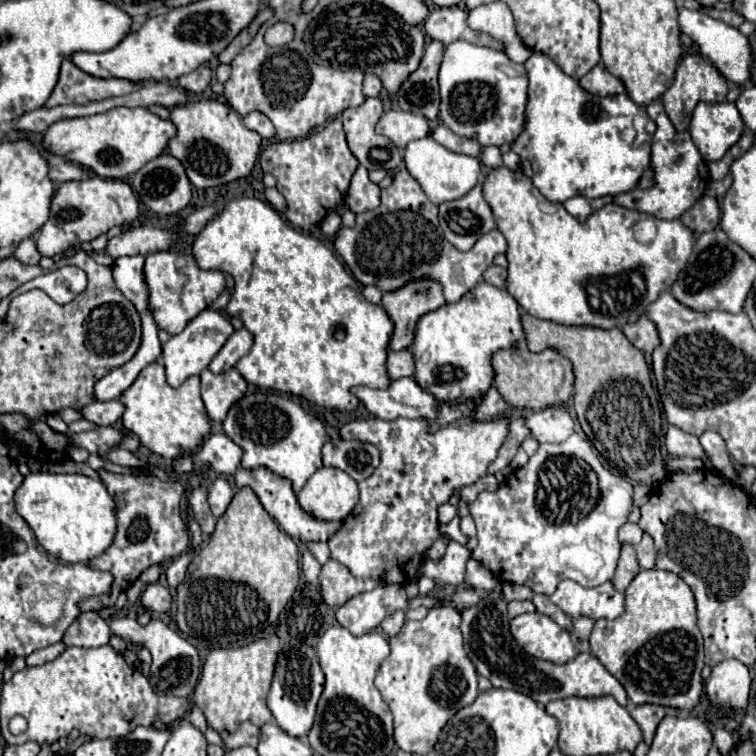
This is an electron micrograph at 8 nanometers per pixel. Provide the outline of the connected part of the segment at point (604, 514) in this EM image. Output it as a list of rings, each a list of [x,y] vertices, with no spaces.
[[[574,432],[568,440],[564,440],[560,444],[540,444],[538,452],[534,456],[530,456],[530,460],[528,460],[528,464],[524,468],[518,468],[496,492],[482,492],[470,504],[470,514],[472,514],[472,518],[476,522],[476,530],[478,530],[478,546],[472,550],[472,558],[478,560],[484,568],[488,568],[500,580],[528,586],[536,594],[546,594],[546,596],[552,594],[562,580],[574,580],[574,582],[578,582],[578,584],[582,584],[586,588],[594,588],[594,586],[600,586],[600,584],[608,582],[614,576],[614,570],[616,570],[616,564],[618,564],[618,556],[620,556],[618,528],[628,520],[630,510],[632,510],[632,486],[630,486],[630,482],[624,476],[620,476],[620,474],[608,472],[600,464],[600,460],[596,458],[592,444],[586,438],[582,438],[582,436],[578,436]]]

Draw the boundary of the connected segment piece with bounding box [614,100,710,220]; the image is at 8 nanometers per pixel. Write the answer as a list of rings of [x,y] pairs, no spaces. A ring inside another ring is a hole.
[[[660,100],[650,102],[646,106],[646,112],[658,126],[658,130],[654,134],[654,142],[652,142],[652,160],[650,160],[650,168],[654,172],[654,184],[642,196],[634,196],[632,192],[624,192],[624,194],[618,194],[614,198],[614,202],[618,206],[628,208],[628,210],[646,212],[646,214],[662,218],[662,220],[676,220],[686,210],[690,210],[694,206],[694,202],[700,200],[702,194],[706,192],[708,178],[710,178],[708,166],[702,160],[698,148],[694,146],[690,132],[676,132],[674,130]]]

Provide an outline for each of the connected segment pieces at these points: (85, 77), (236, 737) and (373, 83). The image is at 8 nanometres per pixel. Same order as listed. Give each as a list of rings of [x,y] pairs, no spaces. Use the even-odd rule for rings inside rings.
[[[70,58],[62,62],[60,78],[50,94],[46,106],[60,106],[60,104],[88,104],[92,100],[104,100],[110,96],[130,94],[144,86],[144,82],[128,82],[122,78],[96,78],[76,64]]]
[[[242,722],[240,728],[234,734],[222,734],[222,740],[228,748],[240,748],[240,746],[254,746],[260,740],[260,728],[252,722]]]
[[[366,74],[364,78],[364,94],[366,96],[378,96],[382,90],[382,82],[376,74]]]

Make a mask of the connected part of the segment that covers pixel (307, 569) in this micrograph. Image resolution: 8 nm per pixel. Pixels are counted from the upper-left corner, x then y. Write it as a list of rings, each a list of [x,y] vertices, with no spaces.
[[[310,552],[302,554],[302,572],[310,584],[318,584],[318,574],[320,574],[320,564],[310,556]]]

